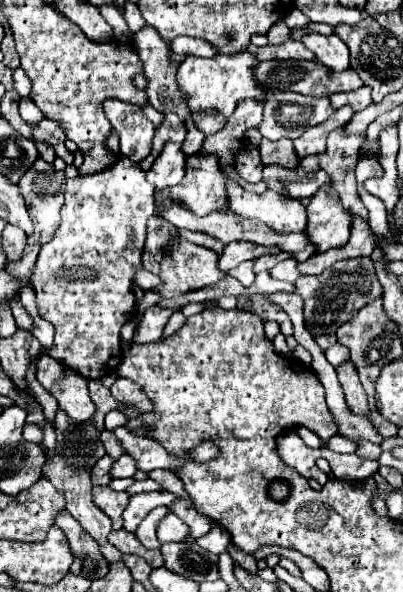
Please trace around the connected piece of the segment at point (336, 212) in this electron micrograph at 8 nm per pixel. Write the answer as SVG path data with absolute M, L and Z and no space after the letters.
M321 186L307 204L307 228L305 236L315 246L315 254L331 248L341 248L349 240L351 216L339 204L335 190Z

